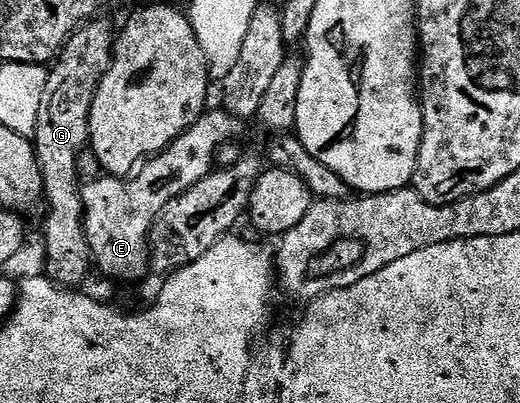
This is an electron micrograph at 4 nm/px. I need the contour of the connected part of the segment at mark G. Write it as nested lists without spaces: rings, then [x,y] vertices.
[[[97,17],[84,24],[67,43],[64,44],[59,55],[56,56],[48,72],[44,103],[41,106],[40,119],[37,121],[34,146],[36,160],[40,166],[40,176],[44,182],[44,199],[48,203],[48,220],[44,223],[44,251],[48,254],[47,274],[69,289],[79,288],[80,283],[88,279],[88,274],[94,271],[94,258],[92,254],[89,233],[84,223],[84,197],[82,194],[82,180],[78,171],[80,155],[90,147],[90,113],[94,105],[94,97],[98,93],[98,85],[102,77],[112,67],[114,54],[114,31],[104,20]]]

